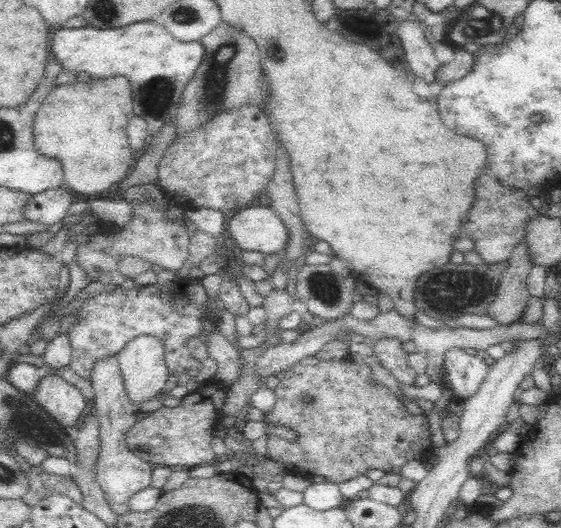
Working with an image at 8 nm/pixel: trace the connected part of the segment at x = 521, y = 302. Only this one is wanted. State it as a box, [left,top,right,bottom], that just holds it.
[485,238,533,326]

